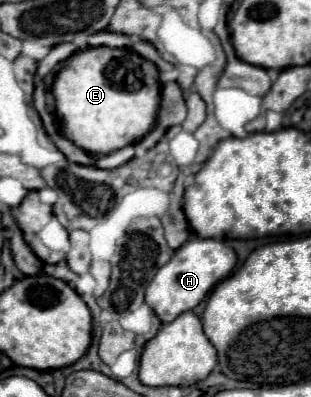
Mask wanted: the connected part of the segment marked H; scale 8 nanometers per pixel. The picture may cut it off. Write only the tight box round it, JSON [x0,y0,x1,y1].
[146,237,238,323]

